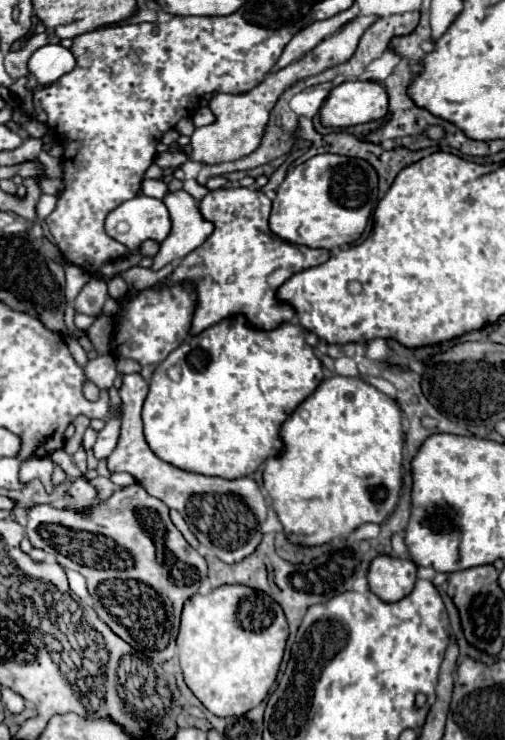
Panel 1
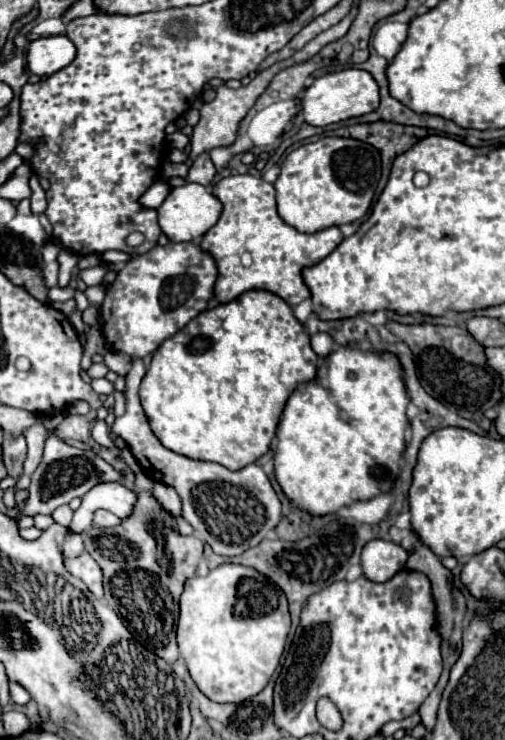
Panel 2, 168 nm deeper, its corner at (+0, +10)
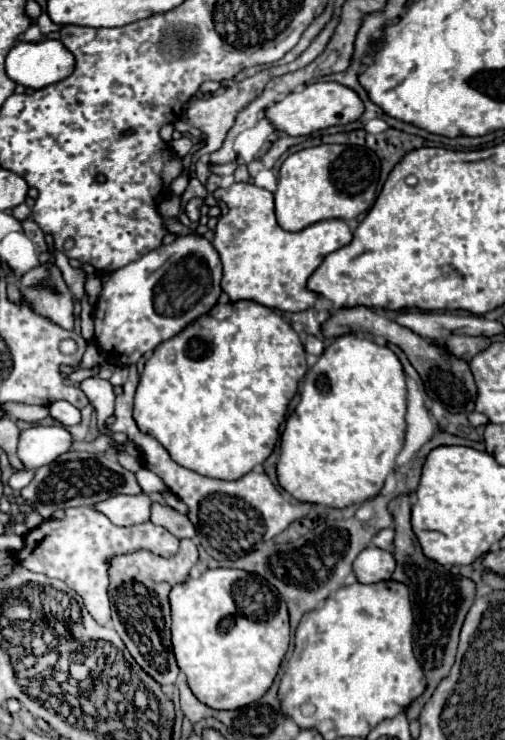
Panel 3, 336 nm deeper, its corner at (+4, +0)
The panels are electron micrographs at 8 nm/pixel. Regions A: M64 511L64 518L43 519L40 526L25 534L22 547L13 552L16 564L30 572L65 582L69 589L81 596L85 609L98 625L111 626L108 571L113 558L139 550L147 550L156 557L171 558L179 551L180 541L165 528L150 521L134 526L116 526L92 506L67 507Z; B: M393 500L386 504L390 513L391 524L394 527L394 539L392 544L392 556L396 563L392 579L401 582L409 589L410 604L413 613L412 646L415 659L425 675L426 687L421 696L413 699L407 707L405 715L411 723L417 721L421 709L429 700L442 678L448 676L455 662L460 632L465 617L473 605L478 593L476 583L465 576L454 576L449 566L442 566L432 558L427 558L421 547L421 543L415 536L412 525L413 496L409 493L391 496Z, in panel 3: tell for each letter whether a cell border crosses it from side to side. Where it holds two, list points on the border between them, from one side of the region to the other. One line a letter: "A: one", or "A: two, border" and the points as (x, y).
A: one
B: one

